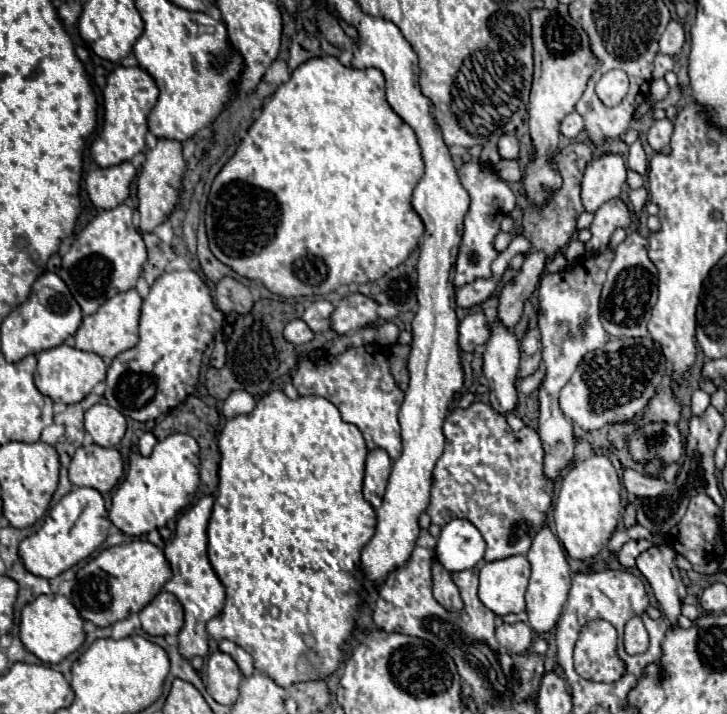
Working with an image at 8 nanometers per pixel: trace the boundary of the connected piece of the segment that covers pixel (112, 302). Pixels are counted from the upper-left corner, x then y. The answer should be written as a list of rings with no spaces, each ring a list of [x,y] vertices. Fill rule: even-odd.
[[[130,289],[126,293],[114,295],[108,299],[94,315],[86,315],[80,329],[76,331],[76,349],[80,351],[90,351],[100,357],[110,357],[114,359],[118,353],[132,349],[138,343],[138,319],[140,319],[140,307],[142,307],[142,297],[138,295],[136,289]]]

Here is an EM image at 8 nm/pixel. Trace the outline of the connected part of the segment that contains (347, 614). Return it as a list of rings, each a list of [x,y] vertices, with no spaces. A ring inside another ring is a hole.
[[[272,391],[258,401],[252,413],[238,415],[224,425],[218,447],[224,459],[220,461],[220,487],[218,487],[214,511],[208,525],[208,555],[218,579],[226,587],[226,605],[218,617],[208,621],[208,633],[216,641],[230,639],[238,643],[244,651],[252,655],[254,667],[258,671],[264,671],[280,687],[290,687],[294,683],[322,679],[334,673],[342,665],[346,641],[356,629],[356,613],[360,609],[362,595],[364,595],[364,575],[360,577],[360,553],[364,545],[372,539],[372,535],[376,533],[376,511],[362,495],[364,463],[368,455],[364,437],[356,425],[342,421],[338,407],[332,405],[328,399],[314,397],[314,395],[288,399],[282,391]],[[270,607],[280,609],[280,615],[276,619],[270,615]]]

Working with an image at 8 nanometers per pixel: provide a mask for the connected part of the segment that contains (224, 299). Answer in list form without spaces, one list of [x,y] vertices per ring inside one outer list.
[[[222,277],[216,283],[216,303],[222,313],[248,313],[252,309],[252,295],[246,285],[236,281],[234,277]]]

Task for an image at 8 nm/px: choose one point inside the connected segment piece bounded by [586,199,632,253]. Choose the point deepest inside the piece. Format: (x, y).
(614, 213)

